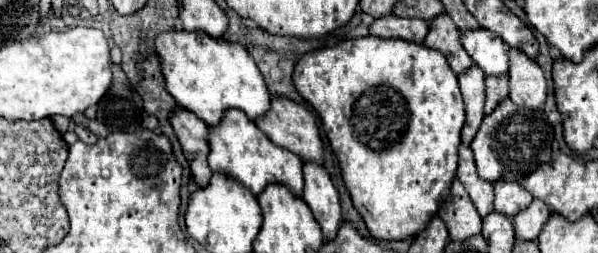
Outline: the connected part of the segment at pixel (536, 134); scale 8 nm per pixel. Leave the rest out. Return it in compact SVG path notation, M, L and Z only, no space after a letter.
M510 99L502 101L492 115L486 115L478 135L470 143L478 175L490 183L496 181L516 181L524 183L524 179L536 171L540 165L550 161L550 147L552 147L552 127L546 121L544 111L522 111L520 107L514 107Z

